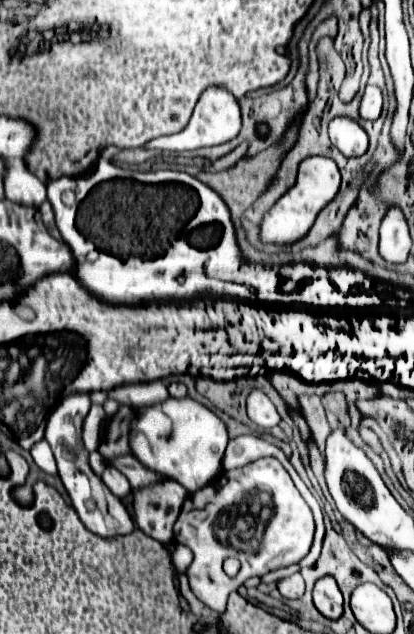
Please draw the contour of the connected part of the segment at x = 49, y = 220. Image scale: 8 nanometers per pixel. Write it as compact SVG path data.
M43 202L39 210L41 210L41 218L43 218L43 222L45 222L47 230L53 234L53 238L61 240L61 234L59 234L59 230L57 230L57 224L55 224L55 214L53 214L51 204L49 204L49 202Z

